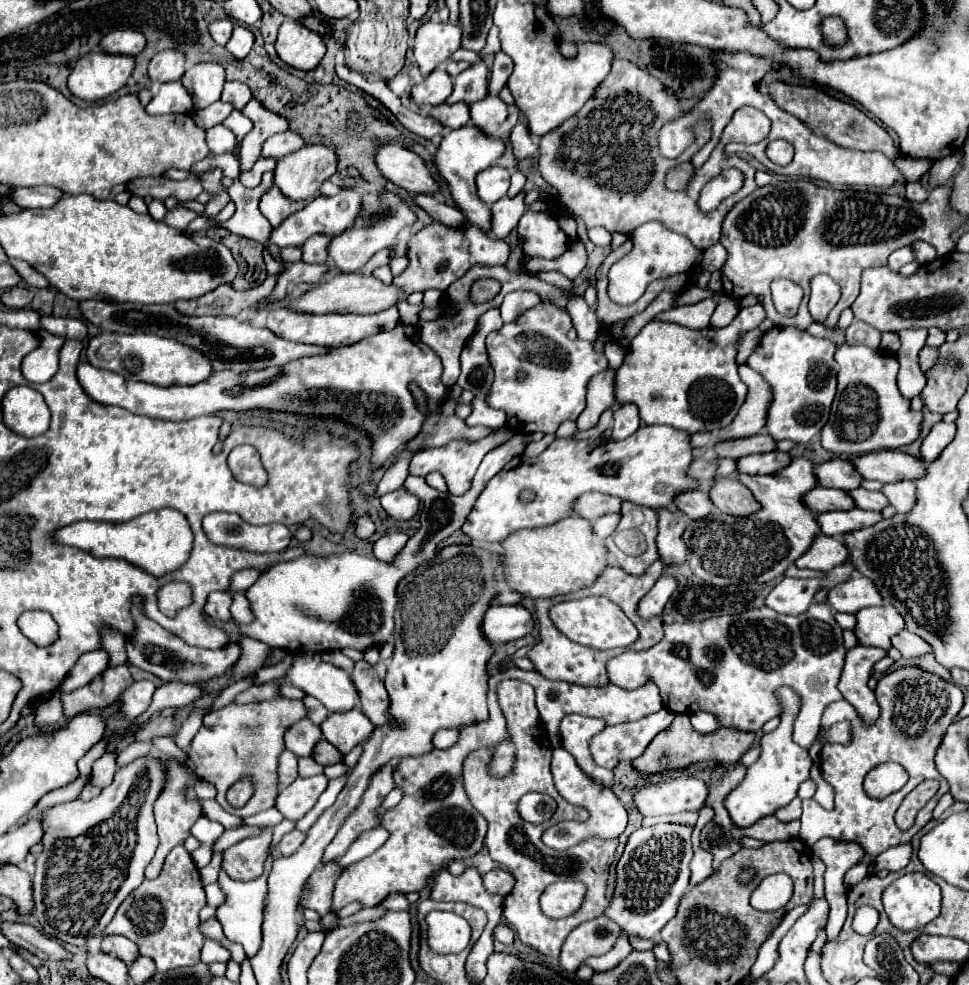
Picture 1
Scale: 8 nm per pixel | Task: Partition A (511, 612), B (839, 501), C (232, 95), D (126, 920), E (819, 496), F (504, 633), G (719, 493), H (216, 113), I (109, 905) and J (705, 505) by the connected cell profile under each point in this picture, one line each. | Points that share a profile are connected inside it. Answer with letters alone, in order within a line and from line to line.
A F
B E
C
D
G
H
I
J

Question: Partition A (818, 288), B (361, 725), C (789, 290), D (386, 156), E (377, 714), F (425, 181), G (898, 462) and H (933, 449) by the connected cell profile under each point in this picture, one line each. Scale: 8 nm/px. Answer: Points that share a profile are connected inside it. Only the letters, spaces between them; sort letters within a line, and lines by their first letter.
A
B
C
D F
E
G
H

